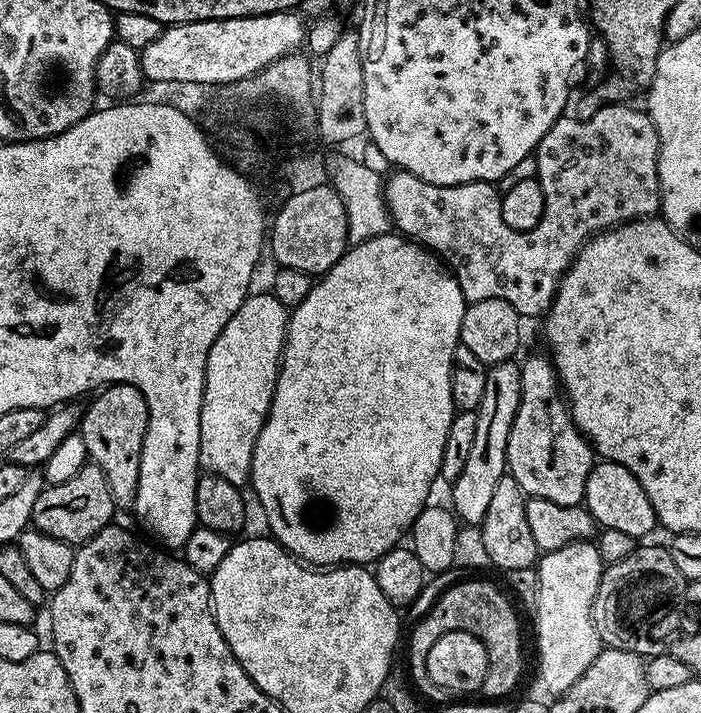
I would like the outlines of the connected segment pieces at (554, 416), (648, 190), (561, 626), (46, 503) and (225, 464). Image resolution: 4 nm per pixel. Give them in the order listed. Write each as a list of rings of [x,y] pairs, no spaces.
[[[547,355],[532,356],[520,364],[522,398],[514,426],[510,426],[507,471],[528,496],[577,506],[584,499],[586,478],[594,463],[594,449],[572,421],[568,401],[560,387],[552,361]]]
[[[628,102],[605,104],[585,120],[565,114],[546,130],[539,151],[552,152],[552,177],[540,180],[544,209],[534,230],[510,230],[510,226],[502,222],[501,193],[491,183],[479,180],[473,184],[438,186],[409,172],[396,170],[386,180],[386,199],[395,231],[435,252],[460,283],[468,304],[486,298],[502,298],[502,302],[510,302],[522,318],[543,317],[552,305],[560,279],[591,237],[629,220],[652,218],[660,212],[658,124],[653,117],[651,120],[632,106]]]
[[[575,540],[553,552],[545,552],[535,565],[536,648],[540,651],[540,680],[552,694],[568,692],[578,678],[602,651],[602,641],[592,621],[594,598],[606,565],[592,540]]]
[[[89,462],[82,466],[82,470],[78,470],[78,474],[74,474],[74,478],[61,484],[48,484],[44,492],[38,494],[38,502],[34,502],[31,527],[37,528],[42,534],[50,534],[50,538],[79,546],[98,534],[98,530],[113,523],[112,512],[116,511],[106,474],[102,474],[98,465]]]
[[[253,291],[242,302],[242,306],[238,306],[234,318],[226,322],[214,346],[210,346],[210,354],[206,358],[204,397],[200,415],[200,467],[205,473],[221,476],[226,478],[226,482],[234,482],[241,486],[249,483],[254,446],[268,417],[272,395],[276,389],[276,379],[280,373],[280,357],[284,354],[289,315],[289,309],[284,308],[282,302],[278,302],[278,298],[272,296],[271,291]]]

